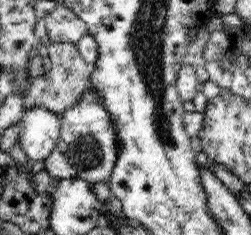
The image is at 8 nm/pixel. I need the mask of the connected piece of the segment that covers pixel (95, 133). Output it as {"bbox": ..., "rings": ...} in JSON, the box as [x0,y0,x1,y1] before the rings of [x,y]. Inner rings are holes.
{"bbox":[43,90,116,184],"rings":[[[89,90],[73,108],[61,115],[60,138],[53,152],[43,161],[44,170],[54,181],[82,178],[93,184],[107,182],[116,159],[116,136],[109,113],[100,105],[99,97]]]}

